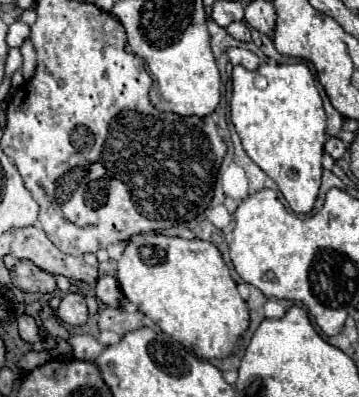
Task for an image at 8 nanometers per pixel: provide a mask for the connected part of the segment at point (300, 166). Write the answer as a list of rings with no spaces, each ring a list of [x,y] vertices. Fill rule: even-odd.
[[[264,63],[255,72],[246,71],[242,65],[236,65],[232,73],[232,85],[234,85],[234,93],[230,101],[230,109],[232,109],[230,117],[242,139],[244,151],[278,185],[292,211],[310,213],[320,189],[322,155],[326,143],[326,113],[322,107],[320,93],[316,89],[314,75],[302,63],[296,65]]]

